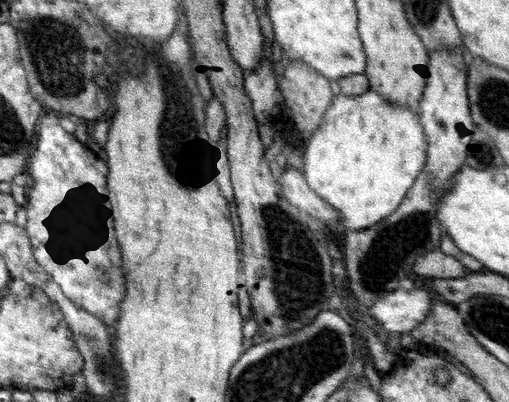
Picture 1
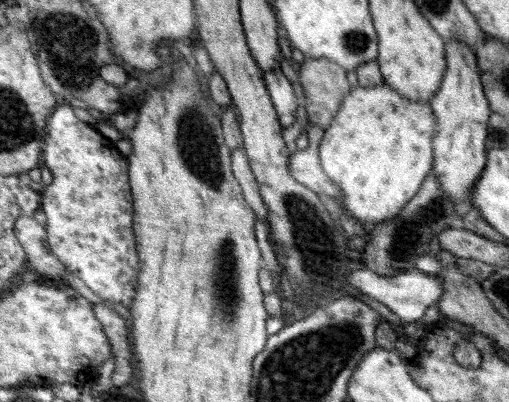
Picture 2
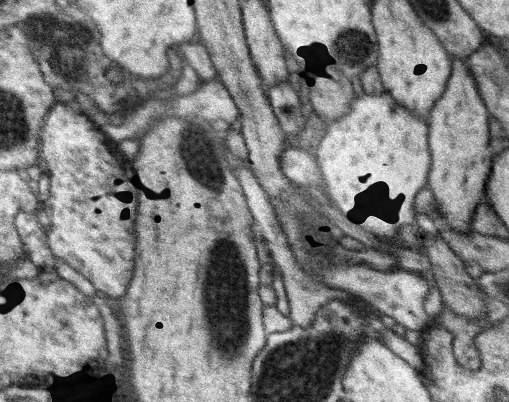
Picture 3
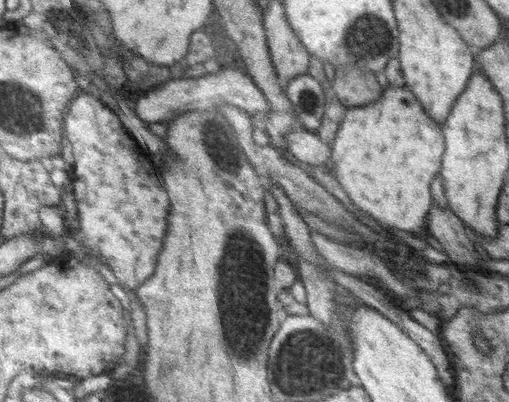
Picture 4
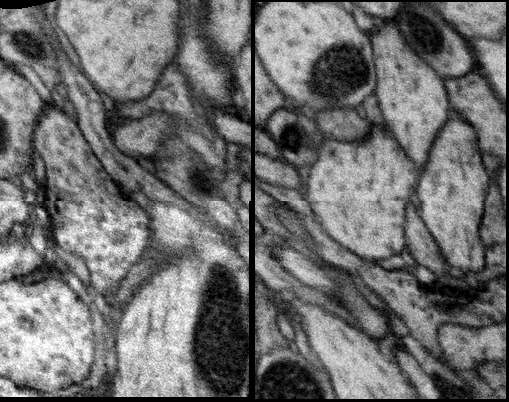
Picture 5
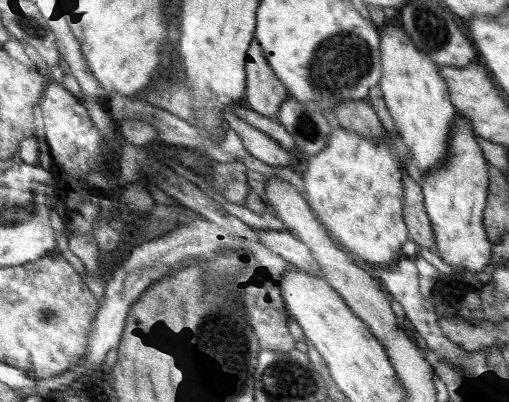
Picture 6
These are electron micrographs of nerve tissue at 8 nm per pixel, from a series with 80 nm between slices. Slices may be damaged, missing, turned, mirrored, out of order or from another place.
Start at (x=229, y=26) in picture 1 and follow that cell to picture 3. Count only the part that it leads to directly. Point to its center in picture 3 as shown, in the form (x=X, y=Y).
(x=263, y=42)

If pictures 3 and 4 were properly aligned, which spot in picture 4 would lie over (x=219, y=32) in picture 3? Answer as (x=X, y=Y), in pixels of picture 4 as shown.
(x=239, y=16)

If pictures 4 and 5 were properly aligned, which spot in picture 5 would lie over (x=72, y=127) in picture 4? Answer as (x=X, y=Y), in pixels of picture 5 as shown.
(x=43, y=149)

